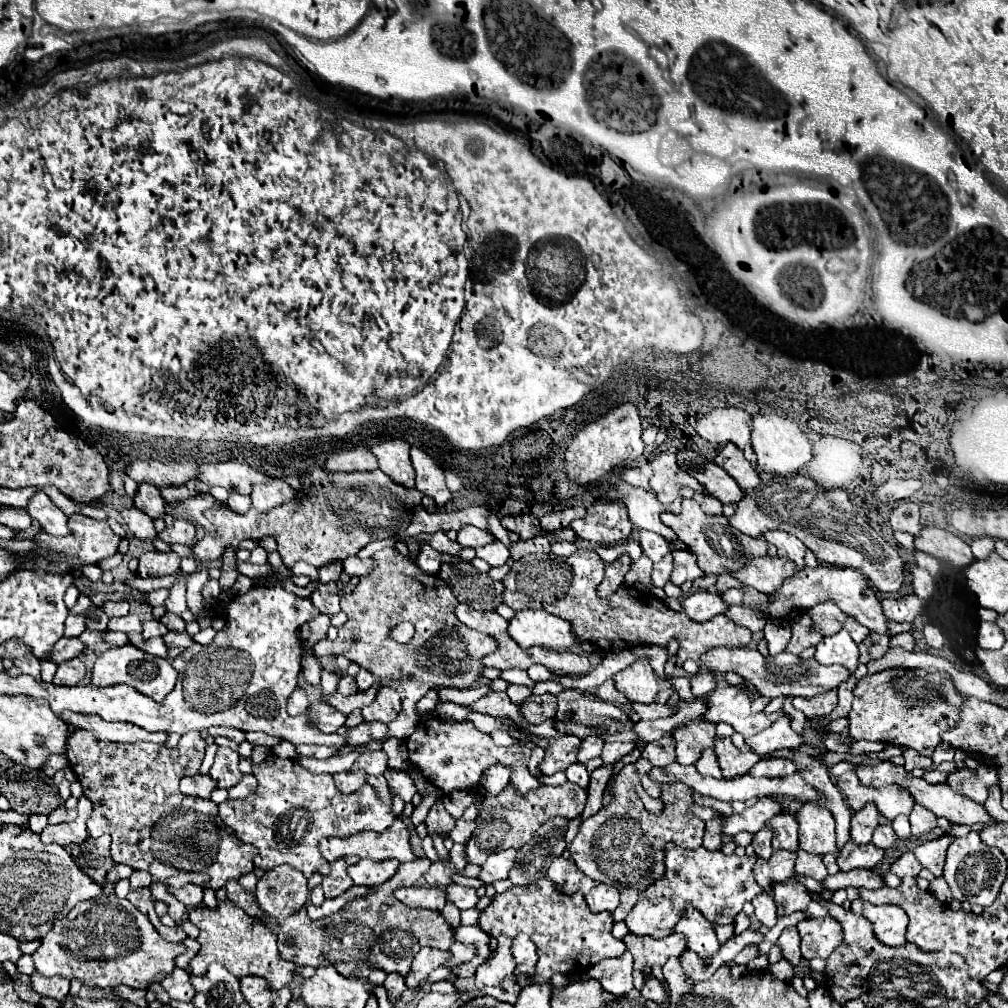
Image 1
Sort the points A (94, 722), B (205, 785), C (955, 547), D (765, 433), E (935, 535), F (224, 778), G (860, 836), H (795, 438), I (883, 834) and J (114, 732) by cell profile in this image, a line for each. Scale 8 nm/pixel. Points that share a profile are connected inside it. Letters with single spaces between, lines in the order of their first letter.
A J
B
C E
D H
F
G
I

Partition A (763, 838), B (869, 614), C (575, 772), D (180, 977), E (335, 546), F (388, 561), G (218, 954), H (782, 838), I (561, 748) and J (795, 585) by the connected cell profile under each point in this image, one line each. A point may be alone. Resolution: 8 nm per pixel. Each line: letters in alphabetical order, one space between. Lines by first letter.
A
B J
C
D
E
F
G
H
I

